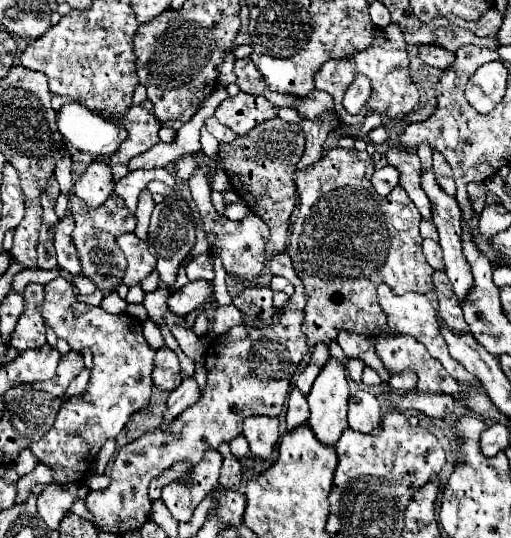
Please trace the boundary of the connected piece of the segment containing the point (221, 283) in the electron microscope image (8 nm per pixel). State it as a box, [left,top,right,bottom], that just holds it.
[213,250,231,306]

